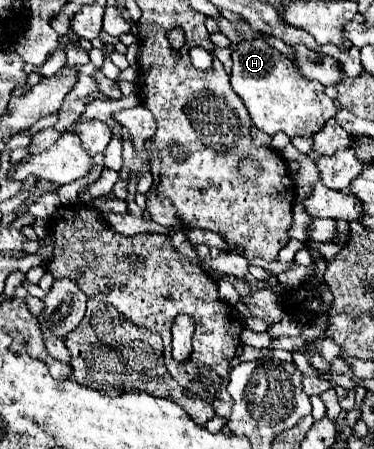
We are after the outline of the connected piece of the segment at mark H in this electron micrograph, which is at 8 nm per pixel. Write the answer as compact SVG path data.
M251 38L233 52L231 86L249 110L253 124L269 136L275 136L277 132L283 132L289 138L313 136L337 114L333 100L325 96L325 86L303 78L287 56L273 50L261 38Z

